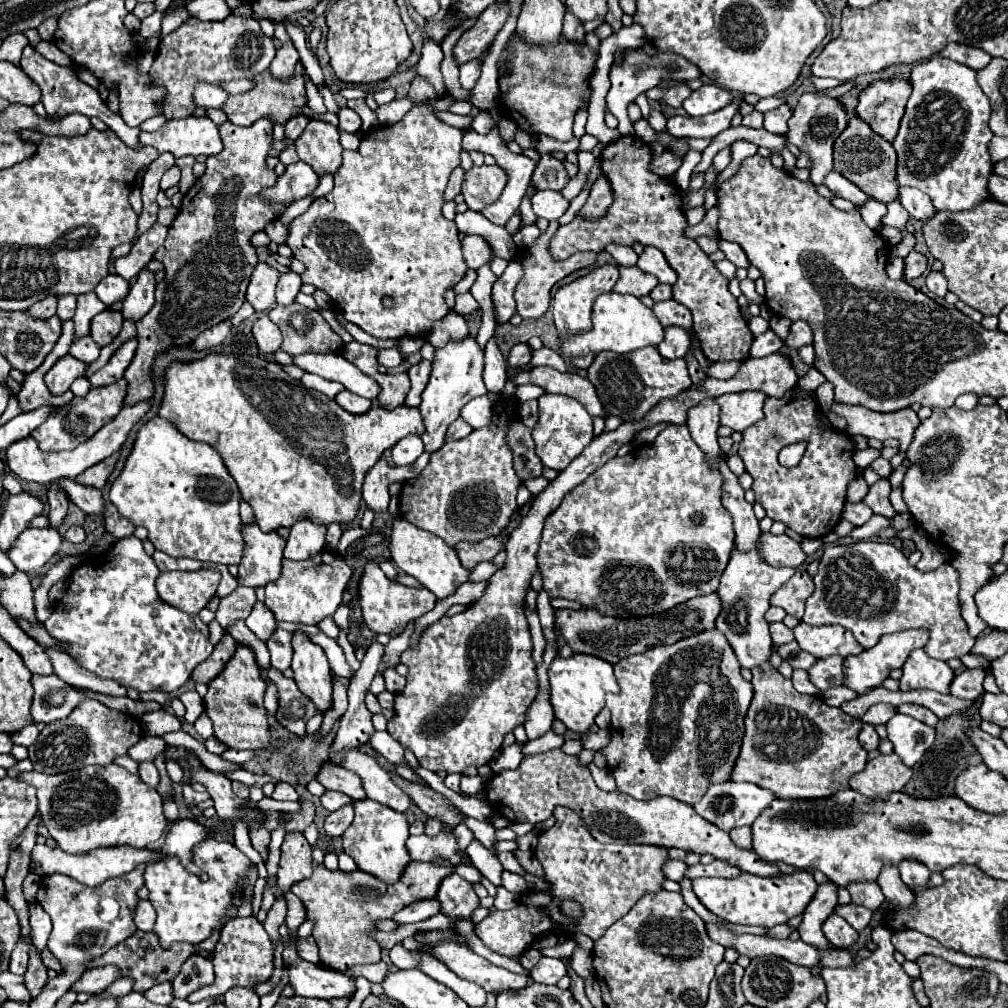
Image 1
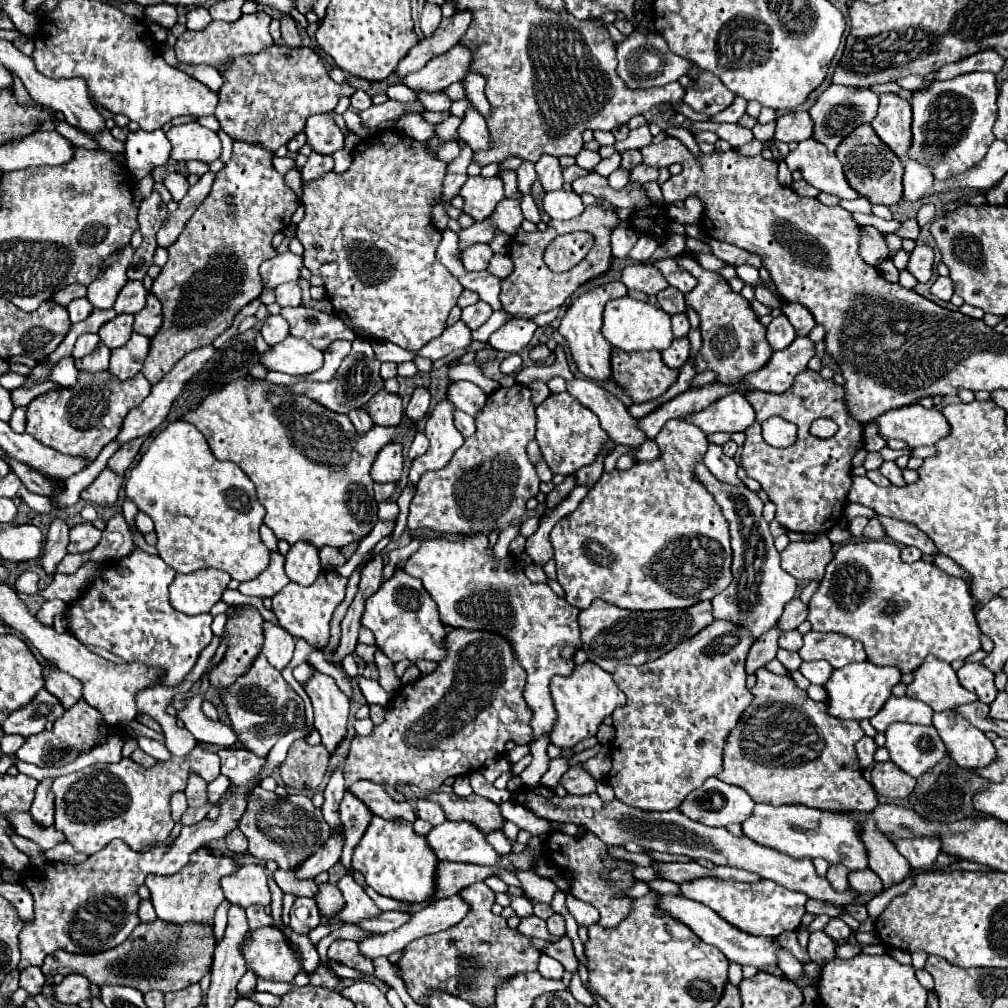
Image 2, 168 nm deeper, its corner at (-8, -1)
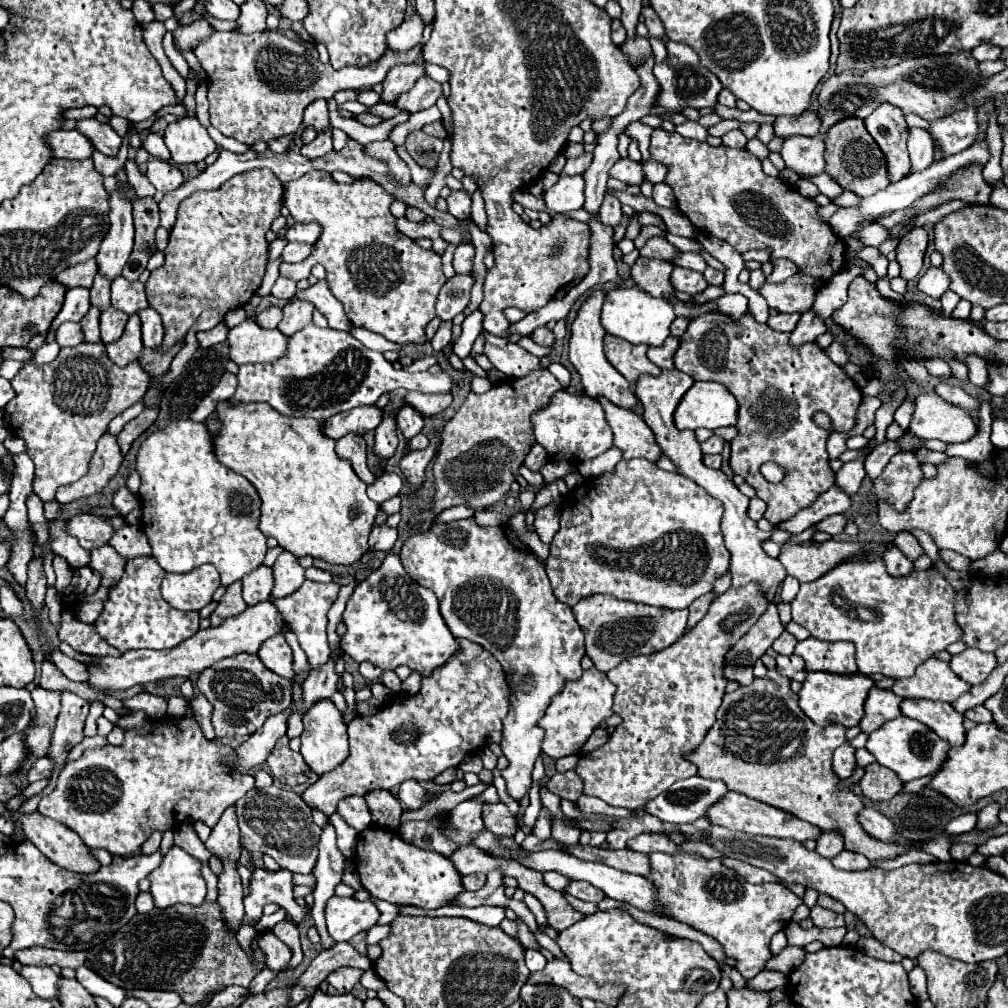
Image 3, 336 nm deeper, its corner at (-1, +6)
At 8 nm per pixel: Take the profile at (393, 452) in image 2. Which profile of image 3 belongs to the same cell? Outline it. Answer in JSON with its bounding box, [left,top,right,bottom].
[375,411,397,459]

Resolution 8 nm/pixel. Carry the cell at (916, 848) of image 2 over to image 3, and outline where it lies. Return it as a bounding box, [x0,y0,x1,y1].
[857,807,897,843]

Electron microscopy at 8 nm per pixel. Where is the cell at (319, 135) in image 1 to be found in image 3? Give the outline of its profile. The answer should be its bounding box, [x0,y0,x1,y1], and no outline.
[303,99,329,131]

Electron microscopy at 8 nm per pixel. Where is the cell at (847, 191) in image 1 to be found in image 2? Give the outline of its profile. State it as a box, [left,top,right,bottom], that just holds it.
[784,138,860,200]

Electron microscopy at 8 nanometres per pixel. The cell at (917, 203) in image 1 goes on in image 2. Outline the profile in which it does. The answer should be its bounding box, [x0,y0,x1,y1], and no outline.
[904,160,932,202]

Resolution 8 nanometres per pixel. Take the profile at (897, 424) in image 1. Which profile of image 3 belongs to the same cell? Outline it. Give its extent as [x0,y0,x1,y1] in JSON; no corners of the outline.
[909,391,977,443]

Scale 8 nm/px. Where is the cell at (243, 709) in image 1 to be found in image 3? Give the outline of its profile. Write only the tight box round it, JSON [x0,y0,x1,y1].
[211,581,247,625]

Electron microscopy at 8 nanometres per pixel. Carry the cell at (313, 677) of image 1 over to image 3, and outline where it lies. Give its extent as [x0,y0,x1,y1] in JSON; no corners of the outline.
[301,699,349,775]

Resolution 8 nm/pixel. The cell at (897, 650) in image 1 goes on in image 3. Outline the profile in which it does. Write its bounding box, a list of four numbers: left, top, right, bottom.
[799,673,875,727]

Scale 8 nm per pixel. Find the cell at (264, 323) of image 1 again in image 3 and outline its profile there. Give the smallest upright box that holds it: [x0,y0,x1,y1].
[255,305,283,329]

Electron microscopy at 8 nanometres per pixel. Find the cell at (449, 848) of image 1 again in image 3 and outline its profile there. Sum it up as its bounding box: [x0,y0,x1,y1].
[445,785,497,845]

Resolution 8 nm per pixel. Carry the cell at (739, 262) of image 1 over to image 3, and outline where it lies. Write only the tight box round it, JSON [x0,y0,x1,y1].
[743,249,771,263]

